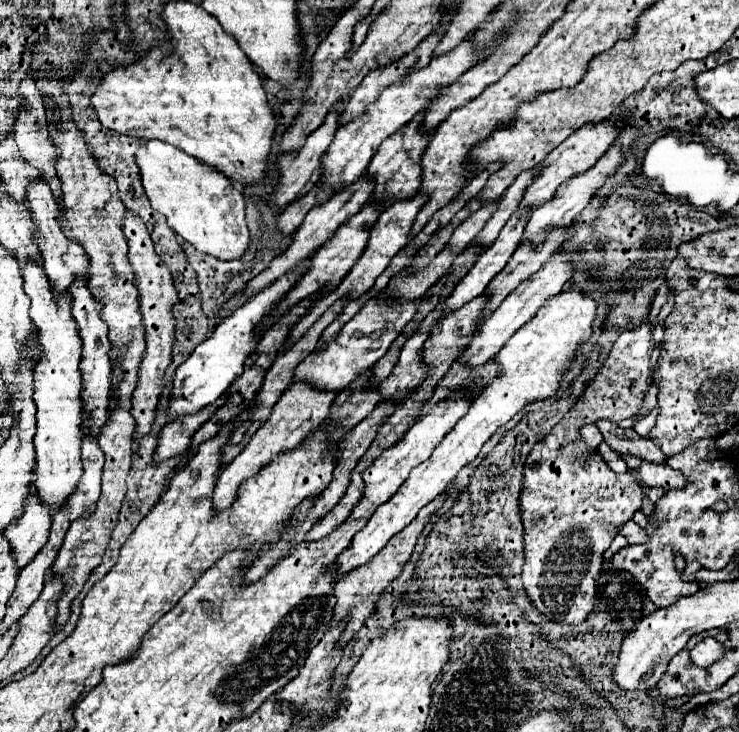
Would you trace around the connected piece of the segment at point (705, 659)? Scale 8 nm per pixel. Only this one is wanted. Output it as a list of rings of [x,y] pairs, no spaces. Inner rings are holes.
[[[705,638],[691,650],[691,660],[701,668],[711,666],[721,656],[723,656],[723,646],[715,638]]]

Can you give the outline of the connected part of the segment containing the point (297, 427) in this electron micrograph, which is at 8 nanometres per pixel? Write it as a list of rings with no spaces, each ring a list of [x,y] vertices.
[[[291,384],[289,390],[281,396],[281,400],[273,406],[269,420],[253,434],[253,438],[245,446],[245,450],[231,464],[227,464],[227,468],[221,472],[215,494],[213,494],[215,508],[217,510],[229,508],[233,504],[239,484],[243,480],[255,476],[259,472],[259,468],[269,464],[269,460],[275,454],[299,446],[309,436],[309,432],[317,430],[319,424],[329,418],[329,408],[335,398],[337,398],[337,392],[317,392],[317,388],[309,388],[309,384]]]

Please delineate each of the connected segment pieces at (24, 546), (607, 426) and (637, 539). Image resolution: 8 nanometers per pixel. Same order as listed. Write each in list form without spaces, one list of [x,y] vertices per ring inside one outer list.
[[[31,488],[23,516],[13,520],[13,524],[9,524],[9,528],[5,530],[5,538],[11,544],[11,552],[13,558],[17,560],[19,570],[23,570],[45,546],[49,528],[51,528],[51,512],[39,500],[35,488]]]
[[[601,420],[597,422],[597,428],[605,436],[605,442],[615,452],[627,452],[639,460],[649,460],[651,464],[667,464],[667,456],[649,440],[639,436],[633,428],[619,428],[615,422]]]
[[[629,520],[629,522],[621,528],[619,534],[623,534],[623,536],[629,540],[629,544],[643,544],[645,540],[649,540],[649,534],[643,532],[643,528],[639,528],[633,520]]]

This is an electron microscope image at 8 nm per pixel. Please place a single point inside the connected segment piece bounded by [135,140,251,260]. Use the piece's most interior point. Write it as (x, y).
(202, 206)

